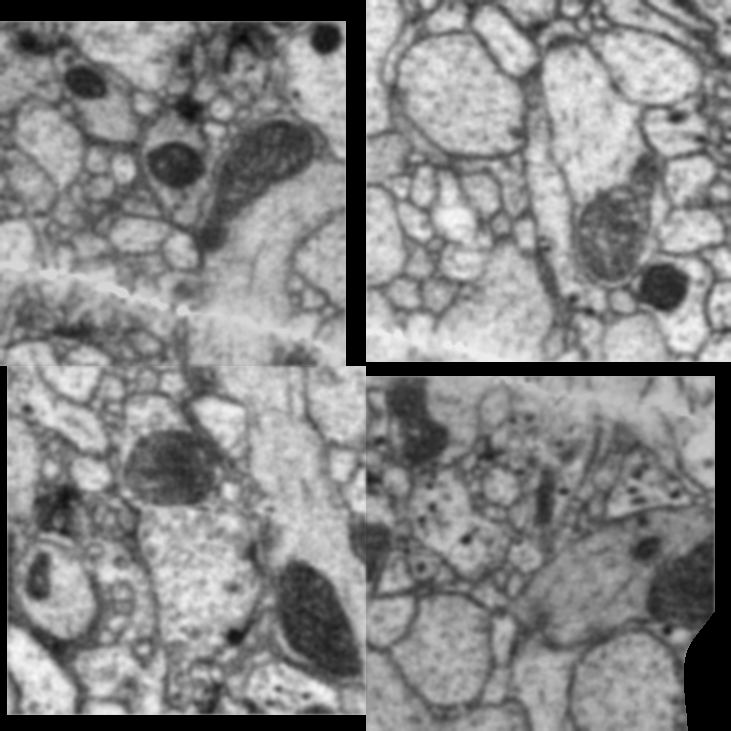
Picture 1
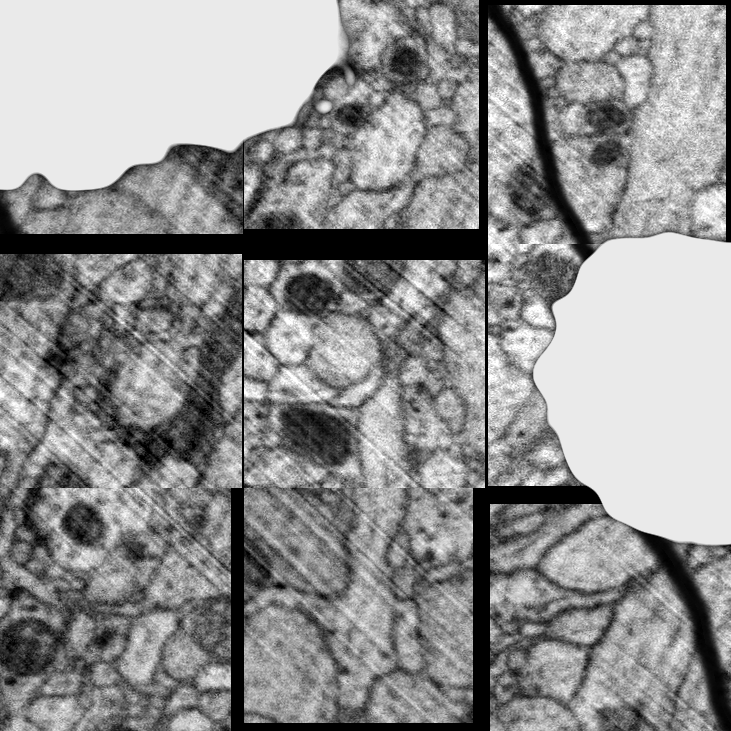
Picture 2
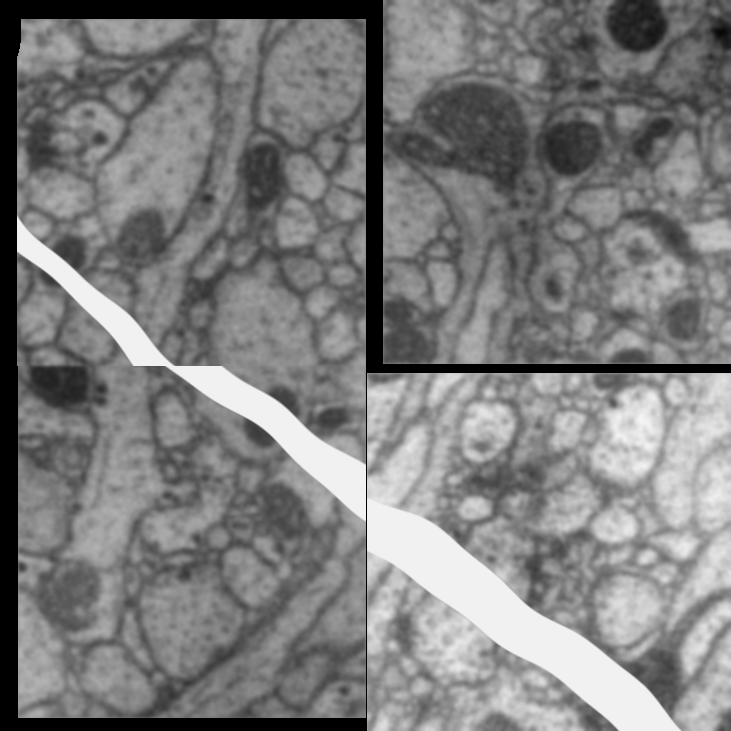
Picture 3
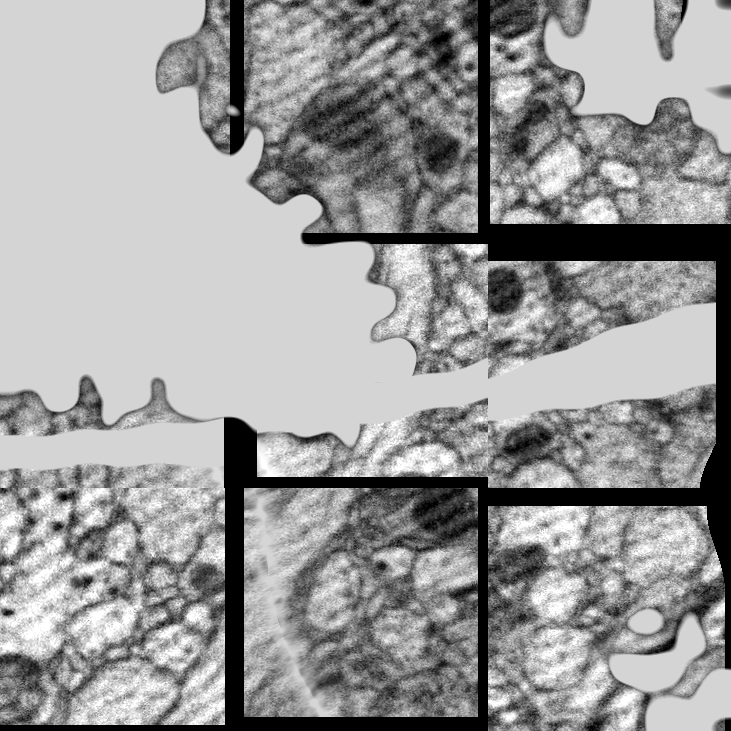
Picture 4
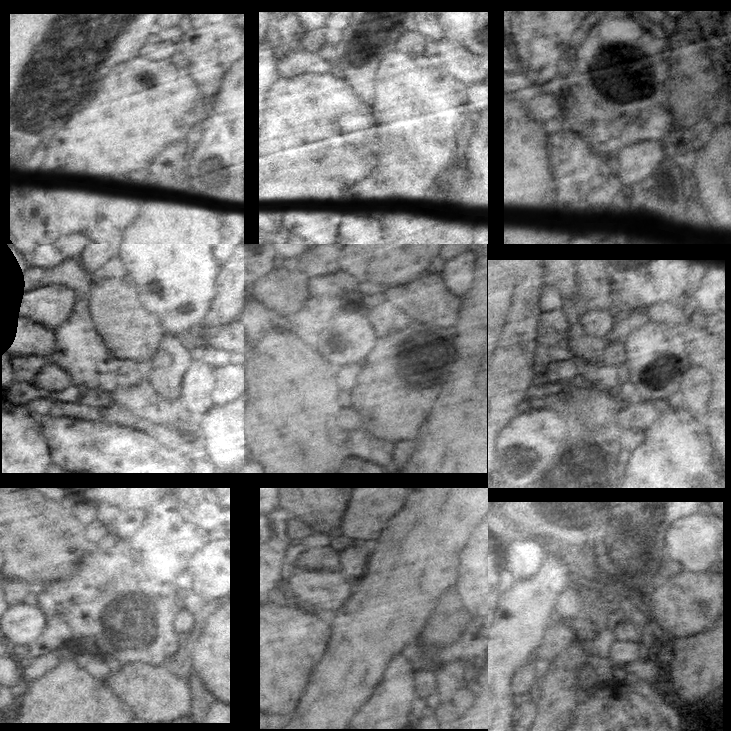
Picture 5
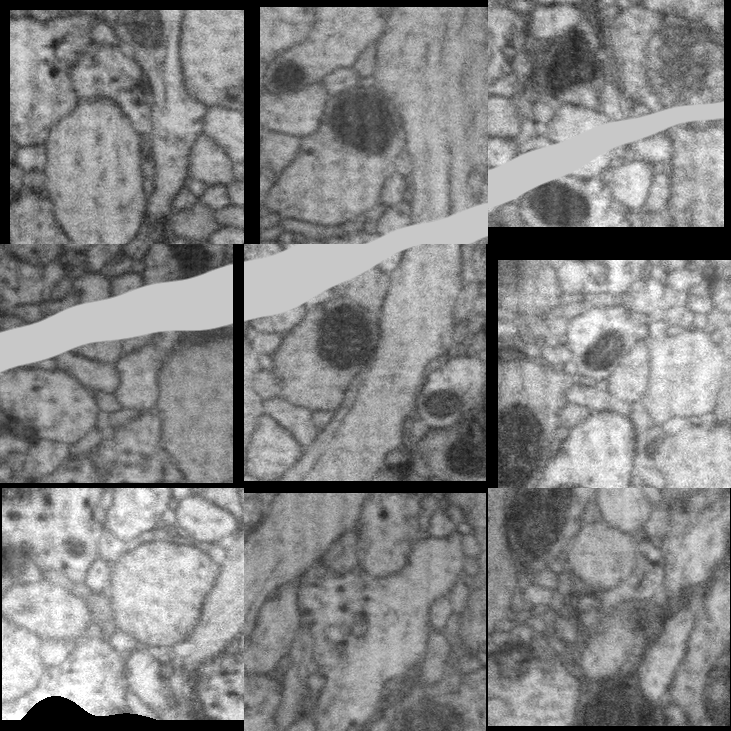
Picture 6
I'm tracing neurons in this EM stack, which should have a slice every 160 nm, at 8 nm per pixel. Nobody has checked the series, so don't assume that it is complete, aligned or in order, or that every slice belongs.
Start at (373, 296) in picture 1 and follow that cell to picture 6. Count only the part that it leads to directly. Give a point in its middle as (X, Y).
(361, 281)

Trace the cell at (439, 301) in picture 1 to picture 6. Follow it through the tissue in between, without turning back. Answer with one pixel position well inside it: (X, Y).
(199, 221)

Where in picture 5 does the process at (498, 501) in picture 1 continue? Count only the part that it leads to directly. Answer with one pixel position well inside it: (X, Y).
(223, 426)

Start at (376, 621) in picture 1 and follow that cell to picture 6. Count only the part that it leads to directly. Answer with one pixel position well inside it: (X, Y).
(205, 521)

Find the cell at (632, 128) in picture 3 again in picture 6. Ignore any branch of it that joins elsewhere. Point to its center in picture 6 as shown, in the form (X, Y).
(546, 24)

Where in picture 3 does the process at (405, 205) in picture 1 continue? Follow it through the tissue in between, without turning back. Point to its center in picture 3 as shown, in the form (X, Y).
(345, 207)

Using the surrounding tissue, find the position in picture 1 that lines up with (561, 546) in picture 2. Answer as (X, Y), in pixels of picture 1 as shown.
(686, 62)

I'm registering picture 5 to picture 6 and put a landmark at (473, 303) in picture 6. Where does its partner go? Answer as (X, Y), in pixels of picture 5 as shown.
(549, 352)

